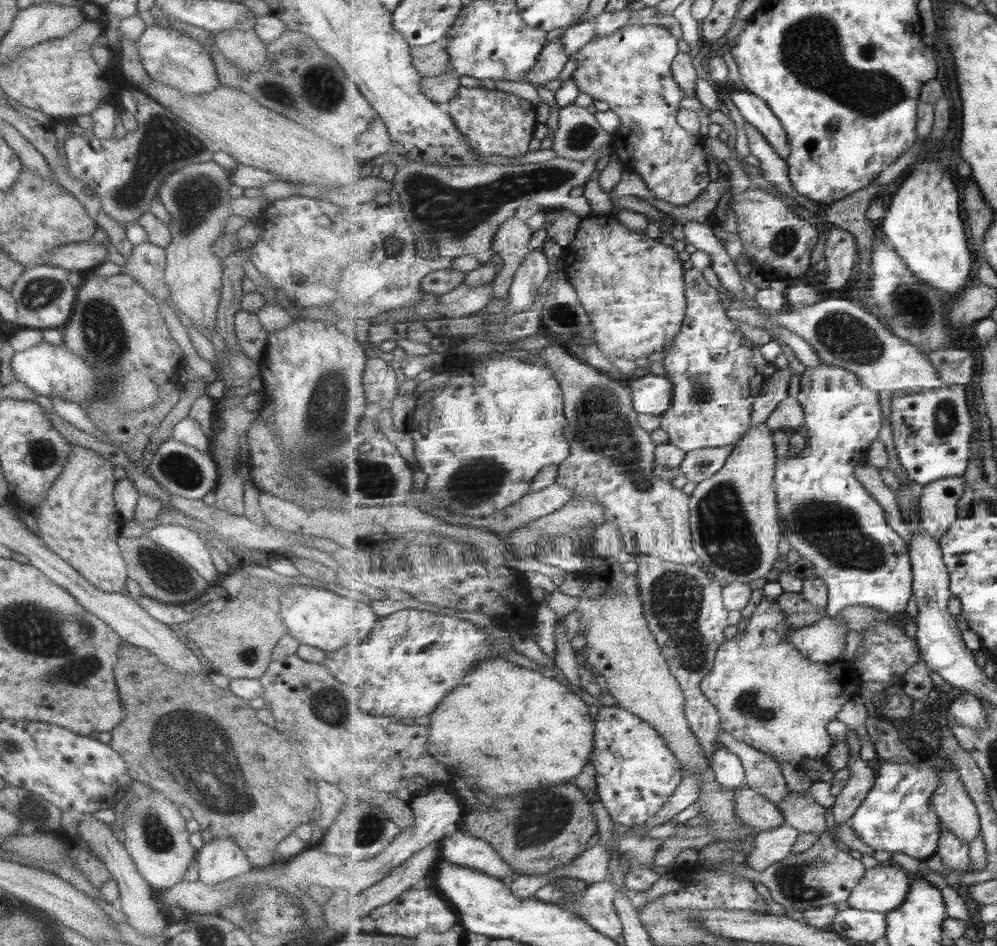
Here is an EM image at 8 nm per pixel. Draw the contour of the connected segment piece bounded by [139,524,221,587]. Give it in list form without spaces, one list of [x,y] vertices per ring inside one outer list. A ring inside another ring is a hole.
[[[158,524],[146,530],[139,528],[139,534],[192,566],[209,587],[219,584],[221,575],[213,567],[209,552],[196,532],[179,524]]]

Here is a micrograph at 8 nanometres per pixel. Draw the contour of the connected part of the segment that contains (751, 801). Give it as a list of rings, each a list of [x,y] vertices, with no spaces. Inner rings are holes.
[[[749,786],[735,790],[735,808],[738,818],[745,825],[754,827],[756,834],[785,824],[786,818],[778,805]]]

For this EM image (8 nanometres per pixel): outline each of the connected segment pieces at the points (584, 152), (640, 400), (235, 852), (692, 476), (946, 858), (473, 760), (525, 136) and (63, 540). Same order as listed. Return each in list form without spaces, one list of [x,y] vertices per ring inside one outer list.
[[[572,103],[559,110],[558,128],[554,132],[554,140],[551,148],[559,157],[585,161],[599,152],[601,148],[612,145],[613,140],[613,134],[601,128],[601,124],[595,118],[595,113],[591,114],[587,110],[587,107],[583,108]]]
[[[641,372],[629,382],[639,414],[661,416],[673,404],[673,383],[665,376]]]
[[[212,837],[196,851],[198,880],[211,885],[239,876],[252,866],[231,837]]]
[[[737,443],[717,448],[706,448],[686,453],[683,464],[676,472],[683,472],[689,482],[699,485],[725,466]]]
[[[942,826],[941,838],[939,838],[938,856],[942,862],[957,872],[966,872],[969,868],[969,842],[963,842],[959,836],[951,833],[949,828]]]
[[[500,655],[473,666],[455,692],[428,716],[432,756],[447,767],[451,776],[459,776],[472,788],[485,790],[493,798],[513,796],[541,784],[575,782],[573,776],[583,772],[594,752],[594,710],[567,686],[543,676]]]
[[[461,85],[459,93],[445,107],[473,150],[507,158],[521,158],[530,151],[538,122],[536,107],[529,100],[497,89]]]
[[[69,444],[71,453],[67,464],[63,465],[45,499],[34,510],[37,532],[51,552],[55,552],[93,587],[103,592],[121,592],[128,576],[116,543],[123,520],[112,495],[116,484],[114,466],[91,449]]]

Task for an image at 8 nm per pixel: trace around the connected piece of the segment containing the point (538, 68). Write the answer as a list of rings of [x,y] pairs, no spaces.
[[[561,35],[553,38],[549,44],[546,44],[542,54],[539,55],[539,62],[535,63],[535,67],[527,73],[524,82],[536,87],[557,80],[569,58],[561,42]]]

